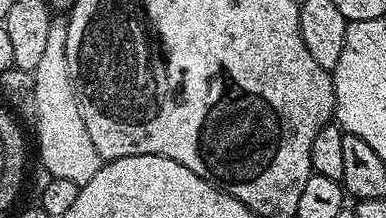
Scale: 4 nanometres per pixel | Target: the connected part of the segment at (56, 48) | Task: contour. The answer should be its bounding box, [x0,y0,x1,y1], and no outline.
[33,20,103,184]

